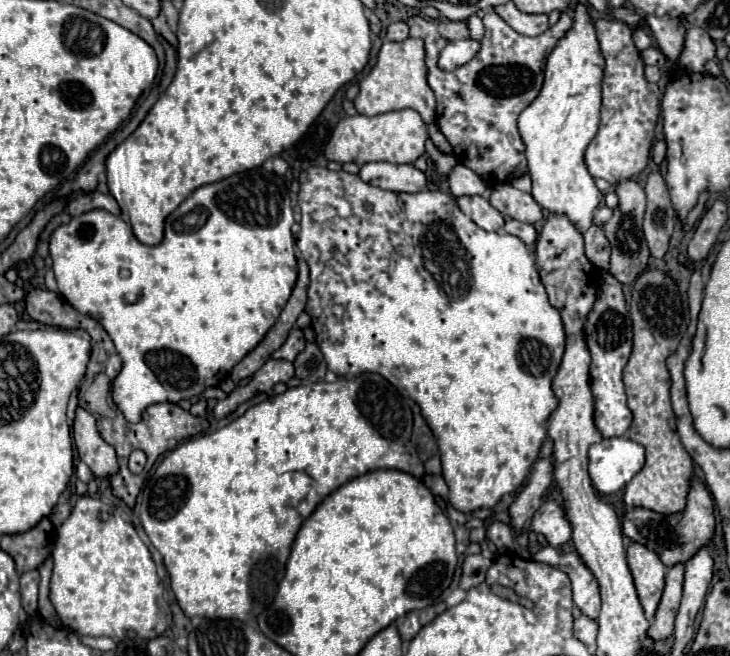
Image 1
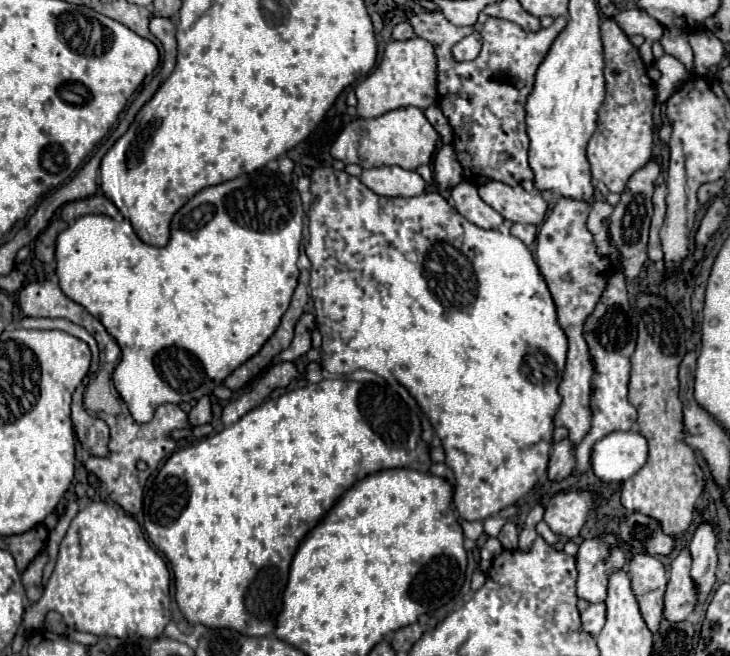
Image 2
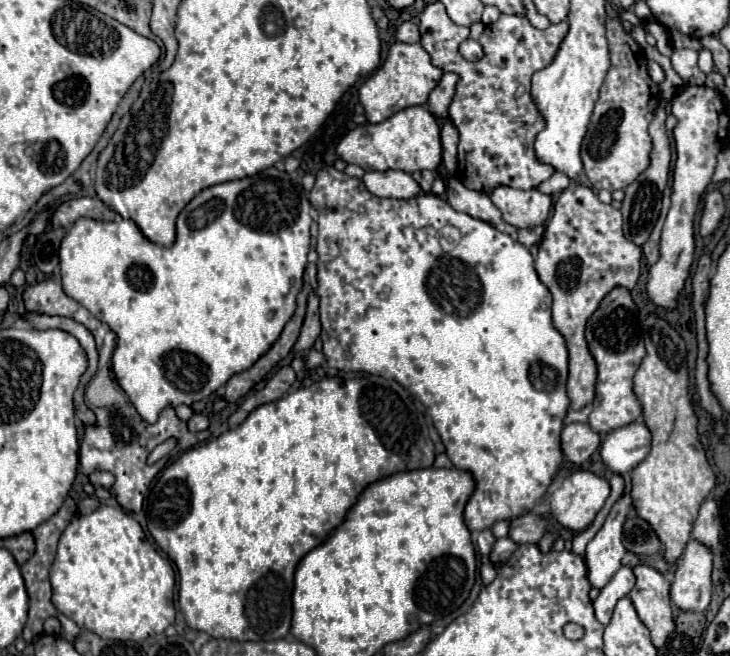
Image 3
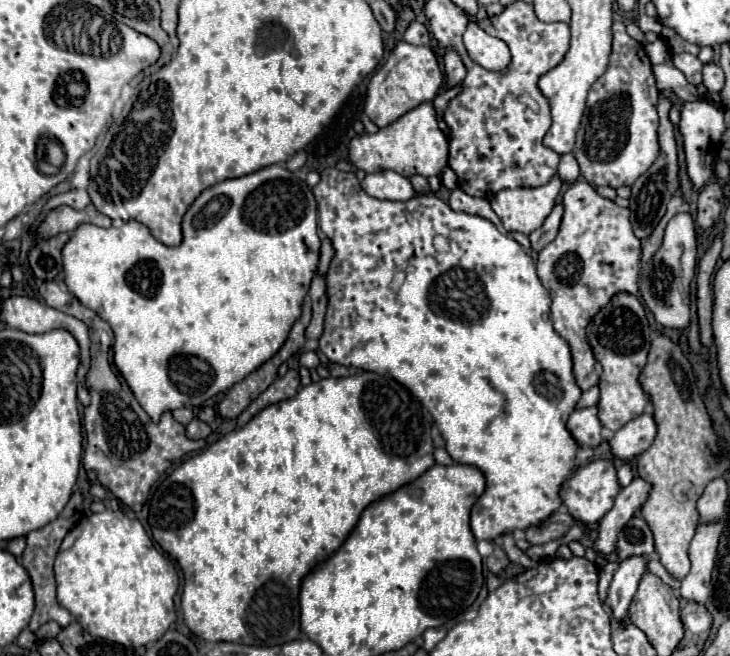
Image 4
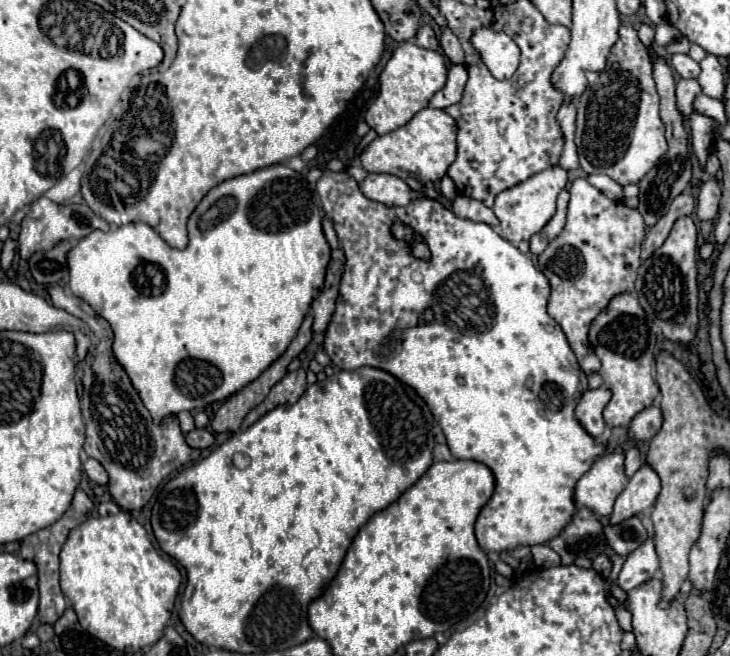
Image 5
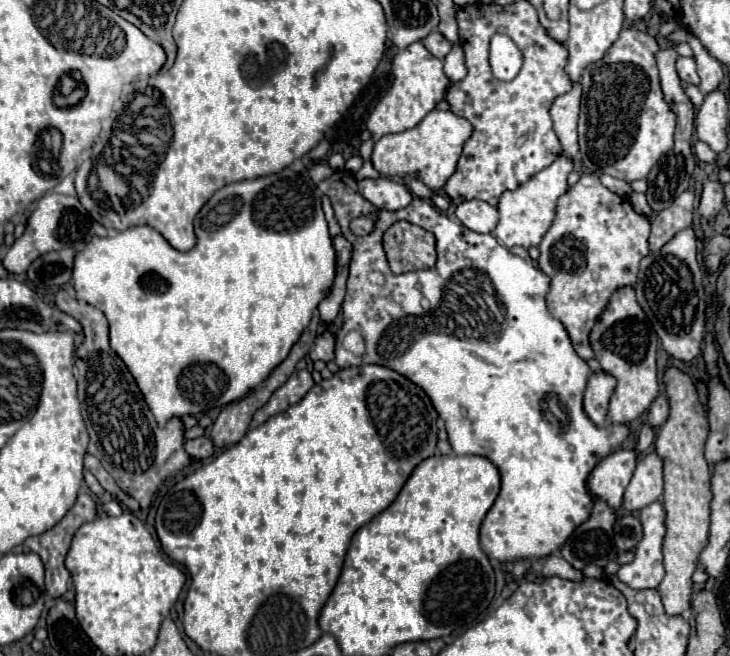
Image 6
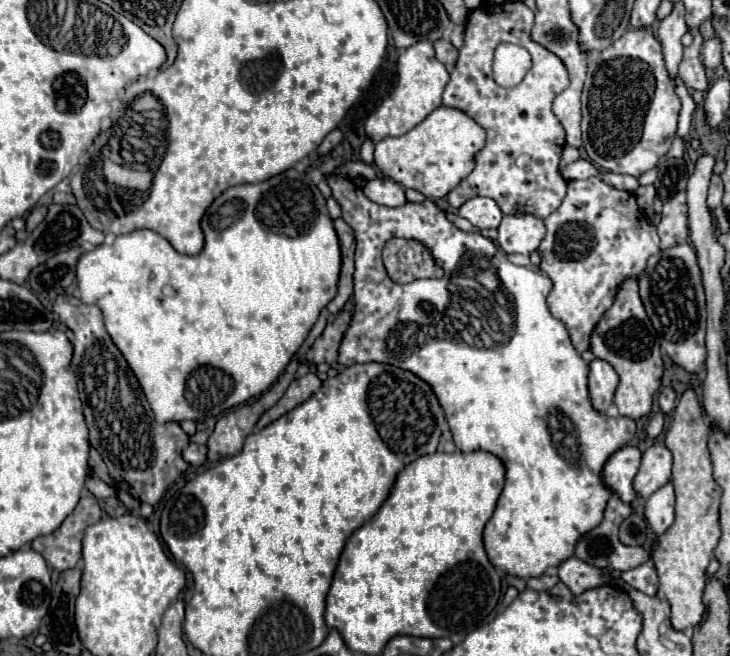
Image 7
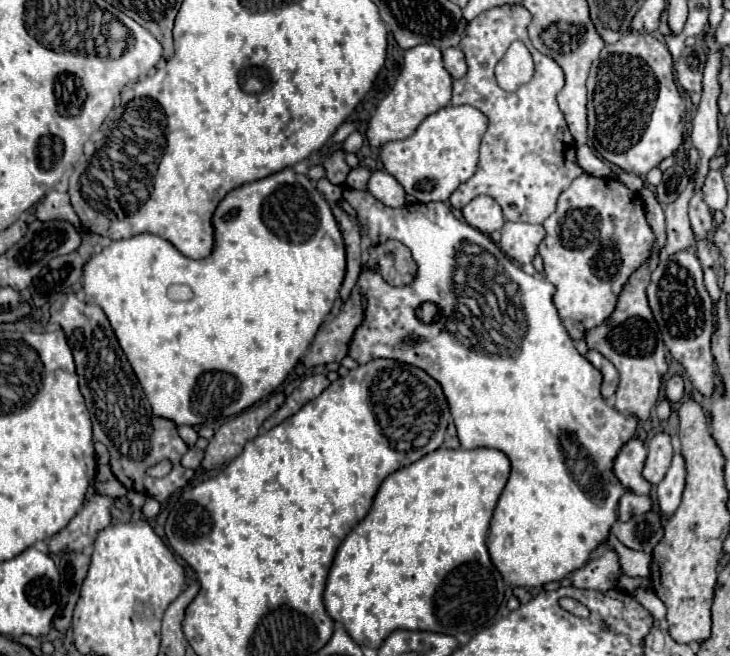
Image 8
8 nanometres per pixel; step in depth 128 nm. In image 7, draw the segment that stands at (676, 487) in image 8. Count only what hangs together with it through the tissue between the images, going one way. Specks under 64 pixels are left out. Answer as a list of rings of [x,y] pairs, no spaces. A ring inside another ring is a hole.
[[[668,482],[664,488],[656,490],[644,506],[644,516],[646,522],[654,534],[652,538],[652,546],[656,544],[656,540],[672,526],[674,522],[674,488]]]

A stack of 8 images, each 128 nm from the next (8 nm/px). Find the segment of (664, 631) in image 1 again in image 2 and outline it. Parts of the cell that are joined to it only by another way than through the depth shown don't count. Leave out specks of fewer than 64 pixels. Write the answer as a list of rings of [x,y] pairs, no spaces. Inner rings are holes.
[[[682,550],[670,566],[670,578],[664,596],[664,620],[668,622],[682,622],[694,610],[696,588],[690,578],[690,566],[692,558],[688,550]]]

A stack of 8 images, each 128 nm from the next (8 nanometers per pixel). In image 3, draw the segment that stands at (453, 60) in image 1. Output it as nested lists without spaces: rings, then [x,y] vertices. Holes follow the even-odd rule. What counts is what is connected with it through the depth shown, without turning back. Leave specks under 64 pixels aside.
[[[468,38],[466,42],[462,42],[462,44],[460,44],[460,54],[462,54],[466,60],[472,62],[484,56],[482,46],[480,46],[476,40],[472,40],[472,38]]]

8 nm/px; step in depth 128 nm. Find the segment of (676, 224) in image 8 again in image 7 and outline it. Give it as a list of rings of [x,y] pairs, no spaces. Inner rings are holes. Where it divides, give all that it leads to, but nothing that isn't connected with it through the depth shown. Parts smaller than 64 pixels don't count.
[[[666,202],[660,214],[658,222],[658,236],[660,236],[660,248],[672,248],[676,244],[682,244],[688,240],[688,226],[686,226],[688,206],[686,204],[672,204]]]

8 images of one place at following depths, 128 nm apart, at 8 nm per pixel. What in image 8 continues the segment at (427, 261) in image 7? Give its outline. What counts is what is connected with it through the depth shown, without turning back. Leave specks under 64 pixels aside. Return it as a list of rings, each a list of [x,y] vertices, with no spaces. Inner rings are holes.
[[[388,240],[384,244],[372,246],[368,250],[366,264],[376,264],[380,268],[382,278],[392,286],[406,286],[416,278],[414,258],[410,250],[398,240]]]

